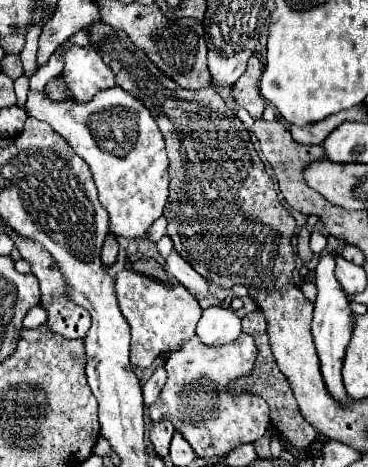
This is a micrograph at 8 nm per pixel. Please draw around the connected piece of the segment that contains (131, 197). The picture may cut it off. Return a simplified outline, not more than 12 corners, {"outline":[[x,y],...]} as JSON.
{"outline":[[123,88],[87,104],[29,92],[25,110],[89,164],[111,234],[163,214],[169,162]]}

